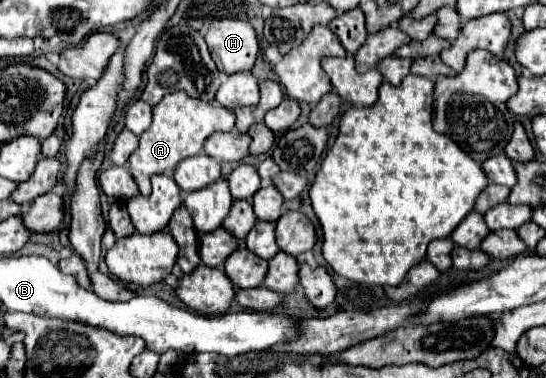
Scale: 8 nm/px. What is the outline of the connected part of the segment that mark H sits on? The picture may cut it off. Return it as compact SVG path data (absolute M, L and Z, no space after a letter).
M214 19L204 39L220 71L252 71L260 47L258 37L248 21Z

